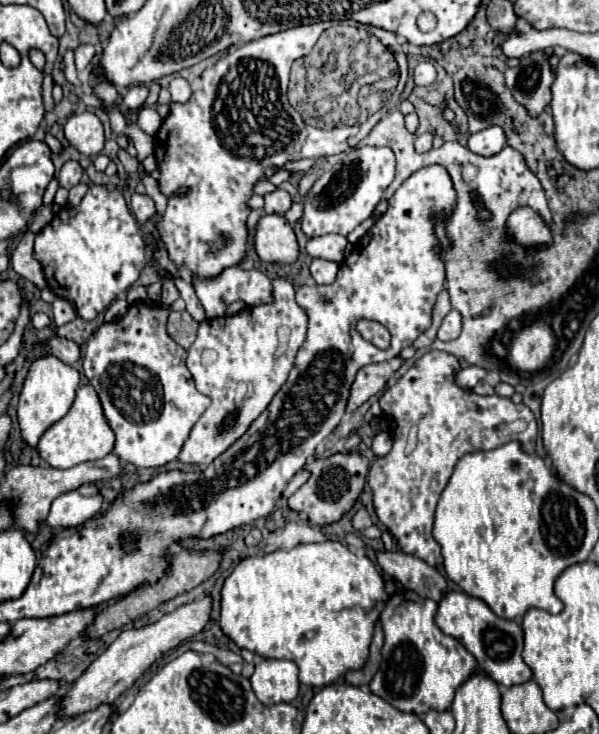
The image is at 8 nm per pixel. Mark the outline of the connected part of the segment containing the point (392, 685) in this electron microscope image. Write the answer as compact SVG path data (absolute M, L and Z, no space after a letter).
M412 590L392 594L380 614L384 626L384 646L380 668L370 680L370 690L402 712L416 716L426 710L448 710L456 688L478 670L474 656L452 636L434 626L434 610L438 604L420 598Z

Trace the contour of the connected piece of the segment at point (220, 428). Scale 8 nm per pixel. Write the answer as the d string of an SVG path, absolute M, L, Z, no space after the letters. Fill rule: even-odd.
M284 278L274 280L272 304L248 306L236 316L200 324L198 336L188 350L186 366L196 382L196 390L206 394L212 404L190 430L180 450L180 462L206 468L248 430L266 410L282 382L286 382L296 352L306 340L306 328L306 312L294 300L294 286Z

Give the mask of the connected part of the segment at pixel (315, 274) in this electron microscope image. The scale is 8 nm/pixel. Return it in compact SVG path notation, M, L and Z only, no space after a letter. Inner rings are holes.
M316 258L310 266L310 274L316 280L316 284L332 284L336 280L340 264L338 262L330 262L330 260L322 260Z

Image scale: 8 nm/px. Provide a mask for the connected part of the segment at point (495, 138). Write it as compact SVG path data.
M500 126L484 128L468 138L468 148L480 156L494 156L506 146L506 134Z

